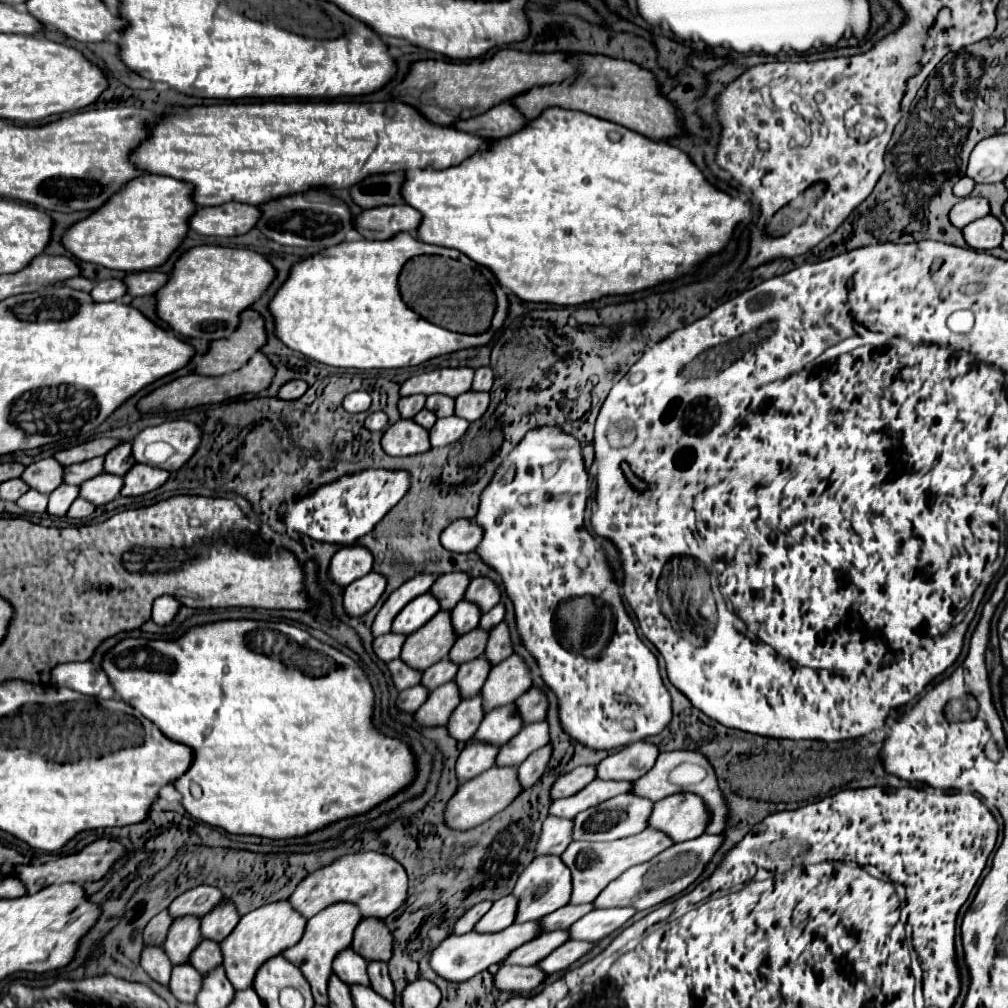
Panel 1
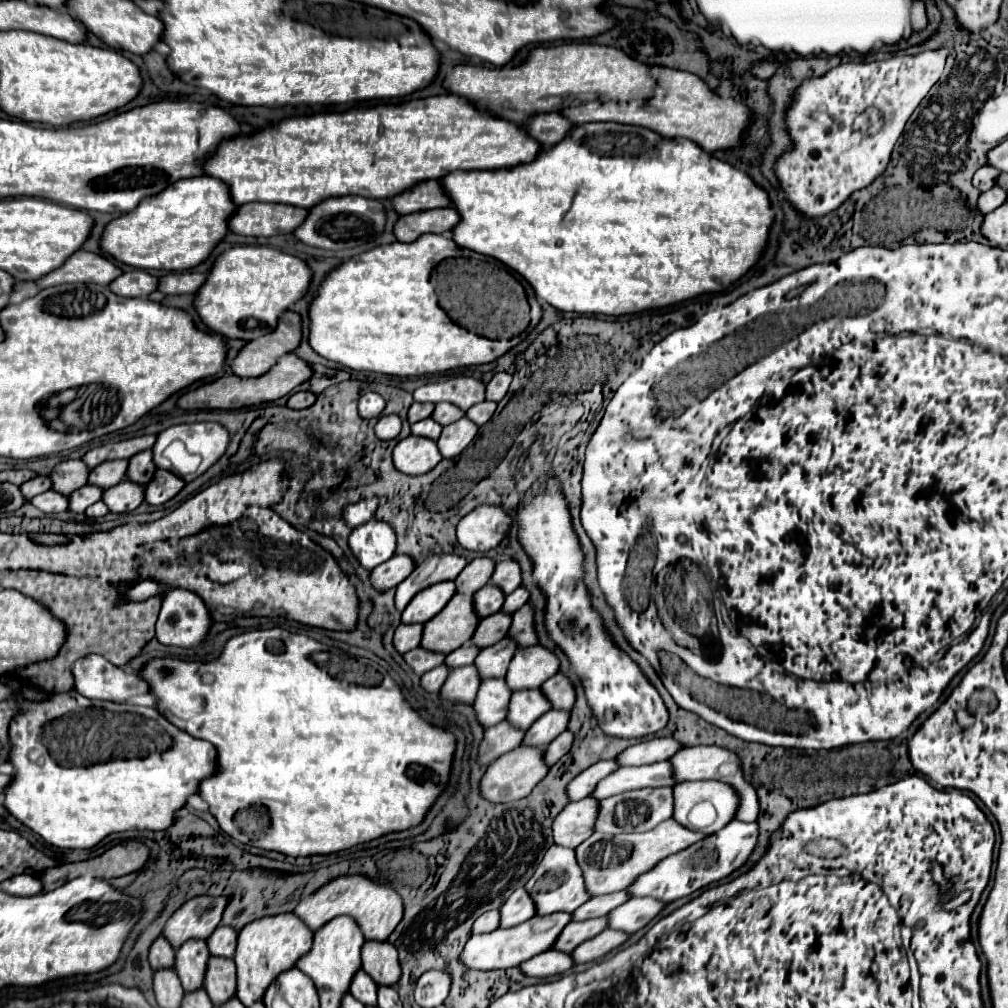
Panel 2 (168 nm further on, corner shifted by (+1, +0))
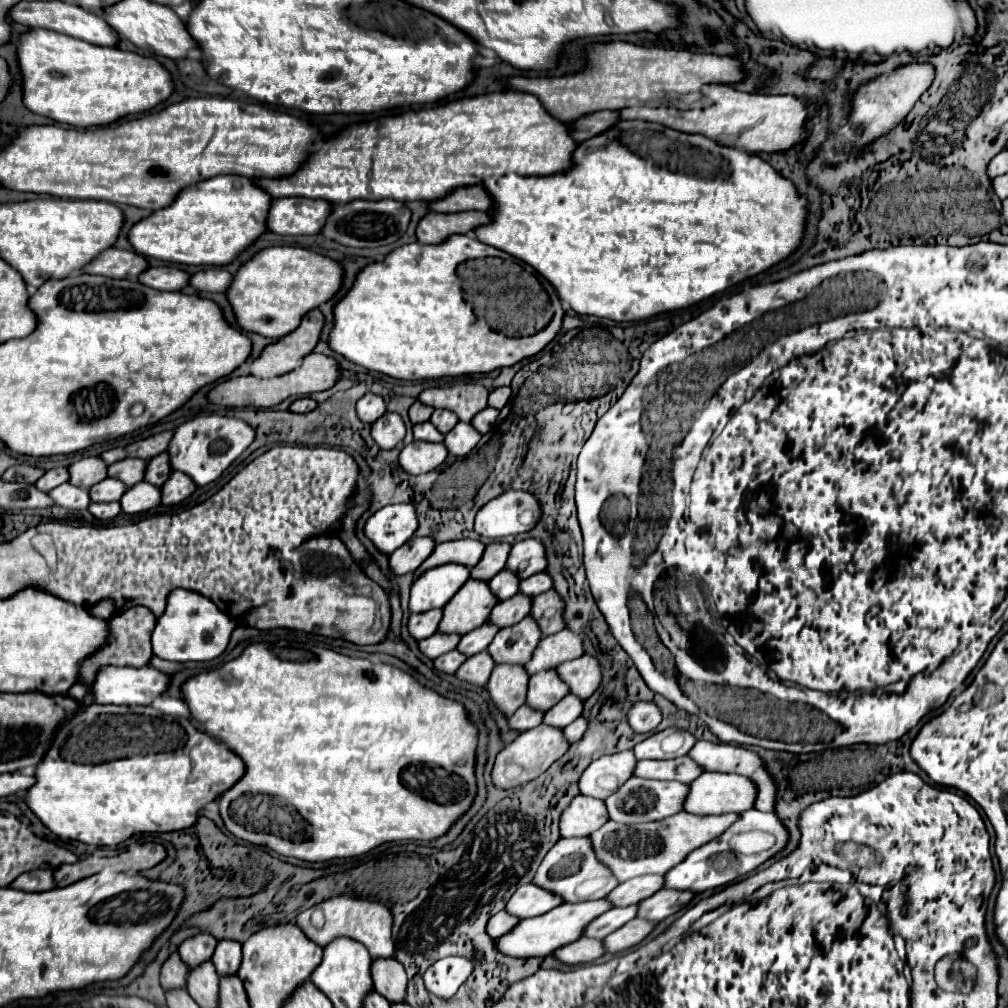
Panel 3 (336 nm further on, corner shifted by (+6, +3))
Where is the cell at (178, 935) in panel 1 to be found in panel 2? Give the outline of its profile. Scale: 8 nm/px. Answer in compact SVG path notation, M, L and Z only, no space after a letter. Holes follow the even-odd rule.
M189 939L175 949L175 973L179 975L183 989L193 991L203 985L209 949L203 939Z

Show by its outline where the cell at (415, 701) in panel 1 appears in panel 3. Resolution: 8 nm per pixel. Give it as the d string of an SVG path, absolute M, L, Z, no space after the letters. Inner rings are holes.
M450 650L450 652L442 654L442 656L438 656L438 658L434 660L434 666L436 666L436 670L442 670L442 672L446 672L446 674L454 674L454 672L464 664L466 658L468 658L468 656L462 654L462 652L458 652L458 650Z

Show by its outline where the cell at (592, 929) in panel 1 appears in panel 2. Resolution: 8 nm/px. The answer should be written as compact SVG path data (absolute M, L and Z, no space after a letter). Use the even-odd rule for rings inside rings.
M651 897L629 899L623 905L615 907L615 911L607 913L607 927L623 933L635 933L641 927L645 927L663 907L665 907L663 901Z

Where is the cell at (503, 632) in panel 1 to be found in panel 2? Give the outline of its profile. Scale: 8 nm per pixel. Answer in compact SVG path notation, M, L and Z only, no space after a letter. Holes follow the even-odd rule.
M523 605L519 611L511 615L511 627L507 631L507 637L519 647L529 647L537 643L535 631L533 631L533 611L529 605Z

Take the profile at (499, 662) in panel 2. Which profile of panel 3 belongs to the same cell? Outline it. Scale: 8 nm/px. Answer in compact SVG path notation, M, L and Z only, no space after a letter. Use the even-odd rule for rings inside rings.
M526 616L518 624L502 628L488 646L488 652L496 664L526 664L534 654L534 648L538 648L540 638L544 636L538 622L532 616Z

